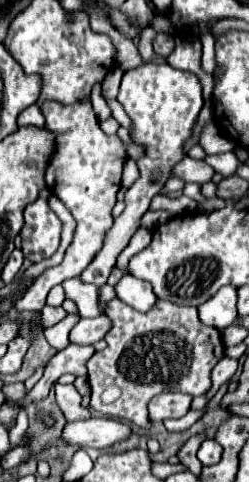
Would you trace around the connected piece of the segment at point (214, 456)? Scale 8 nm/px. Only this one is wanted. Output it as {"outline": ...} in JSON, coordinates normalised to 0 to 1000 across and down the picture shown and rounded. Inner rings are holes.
{"outline":[[[815,913],[791,946],[799,946],[815,967],[847,967],[847,963],[871,963],[888,954],[888,938],[896,938],[896,929],[888,929],[880,917],[863,917],[863,913]]]}

